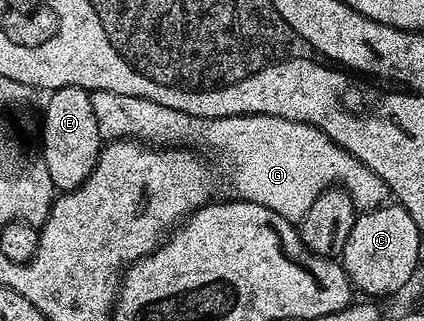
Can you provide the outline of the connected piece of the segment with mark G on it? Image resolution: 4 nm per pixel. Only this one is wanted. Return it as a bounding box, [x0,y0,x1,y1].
[91,92,390,222]

